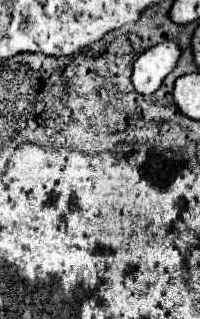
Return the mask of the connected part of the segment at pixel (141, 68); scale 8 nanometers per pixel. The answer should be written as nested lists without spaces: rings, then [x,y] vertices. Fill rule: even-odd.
[[[161,42],[147,52],[143,52],[135,64],[131,74],[131,84],[139,94],[153,94],[163,78],[175,68],[177,60],[181,56],[181,50],[175,42]]]

